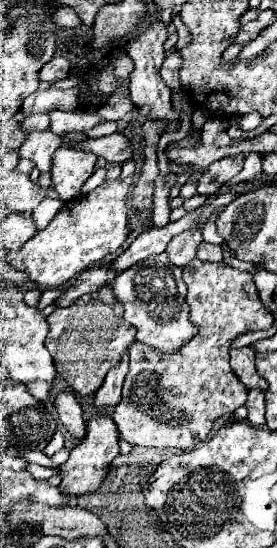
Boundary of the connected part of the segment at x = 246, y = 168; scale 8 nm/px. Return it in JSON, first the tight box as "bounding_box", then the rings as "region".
{"bounding_box":[214,153,261,196],"region":[[[252,153],[248,154],[244,160],[243,169],[240,171],[238,175],[232,178],[230,182],[226,182],[214,196],[220,196],[220,194],[226,194],[226,192],[230,192],[236,184],[240,184],[251,177],[254,177],[256,174],[260,174],[261,171],[261,159],[258,154]]]}

